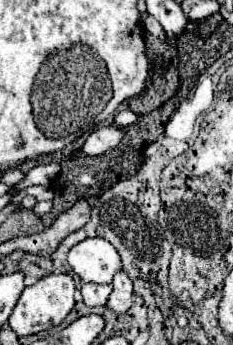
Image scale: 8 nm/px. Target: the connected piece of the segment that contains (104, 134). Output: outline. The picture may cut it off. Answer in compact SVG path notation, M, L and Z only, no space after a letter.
M100 126L100 128L96 128L96 130L86 138L86 142L80 146L80 150L70 152L70 158L76 158L78 154L86 154L86 156L104 154L106 150L112 150L112 148L120 142L122 136L124 136L124 132L122 132L120 128Z

